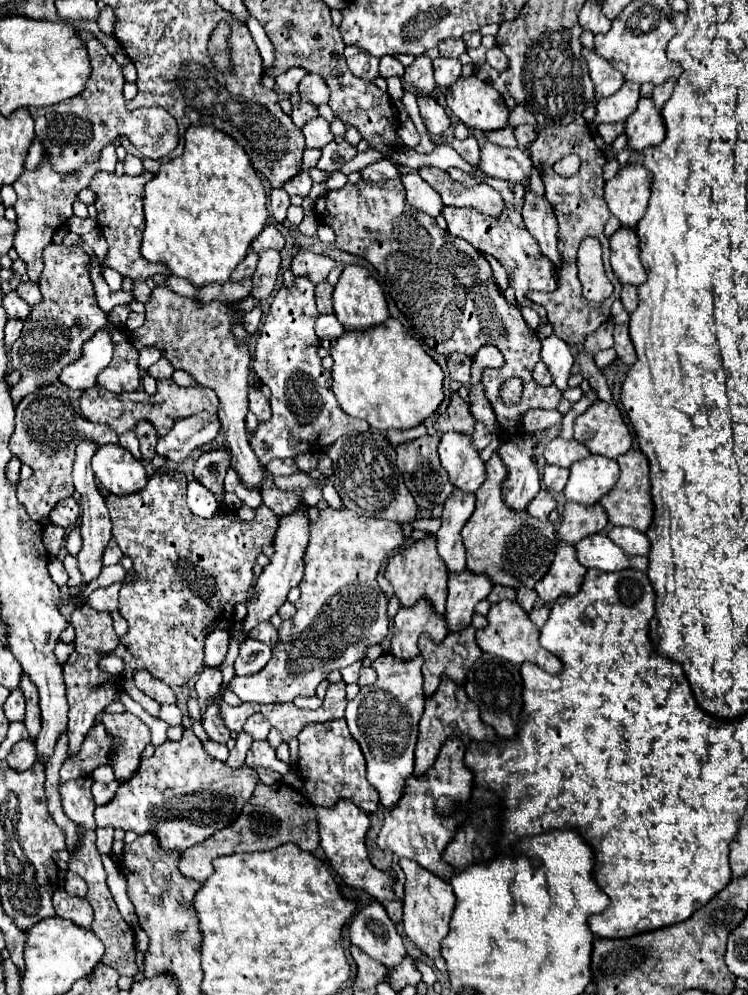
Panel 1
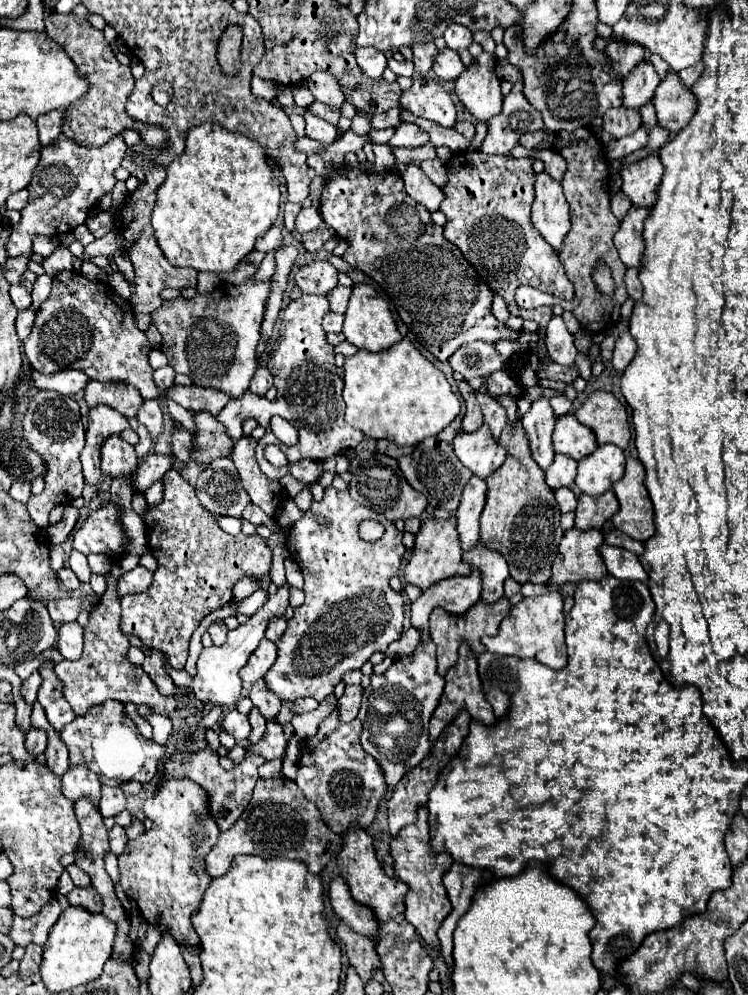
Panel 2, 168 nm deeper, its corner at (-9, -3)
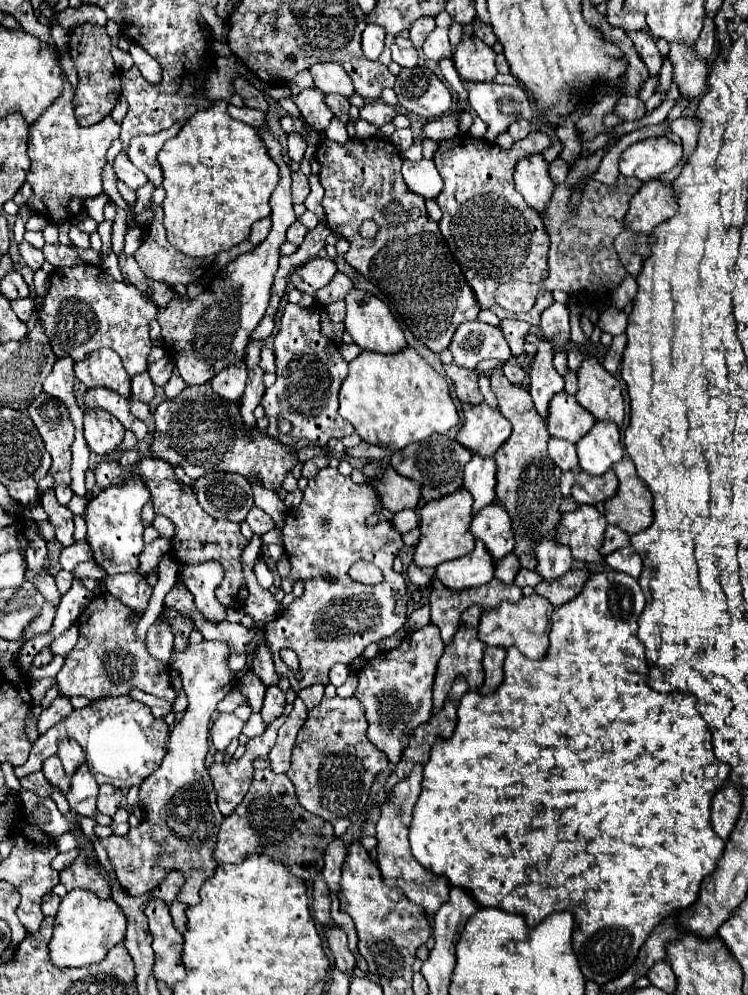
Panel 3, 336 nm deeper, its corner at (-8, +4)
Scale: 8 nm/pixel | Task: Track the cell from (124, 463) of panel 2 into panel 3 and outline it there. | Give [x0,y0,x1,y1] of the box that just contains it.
[83,408,125,454]

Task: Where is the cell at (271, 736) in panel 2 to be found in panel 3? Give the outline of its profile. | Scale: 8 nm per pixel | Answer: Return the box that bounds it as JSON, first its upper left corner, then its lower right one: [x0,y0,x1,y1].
[261,684,285,724]

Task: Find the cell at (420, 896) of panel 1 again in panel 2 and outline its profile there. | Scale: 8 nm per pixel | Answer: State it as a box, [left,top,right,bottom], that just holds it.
[390,807,452,953]

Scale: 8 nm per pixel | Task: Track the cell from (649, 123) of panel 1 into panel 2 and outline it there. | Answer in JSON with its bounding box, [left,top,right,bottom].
[652,71,696,135]

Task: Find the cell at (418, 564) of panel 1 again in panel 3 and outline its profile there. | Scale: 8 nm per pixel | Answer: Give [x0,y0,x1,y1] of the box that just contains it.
[413,488,475,568]

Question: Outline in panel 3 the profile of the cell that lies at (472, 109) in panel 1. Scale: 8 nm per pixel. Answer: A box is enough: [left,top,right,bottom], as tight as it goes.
[453,34,497,82]

